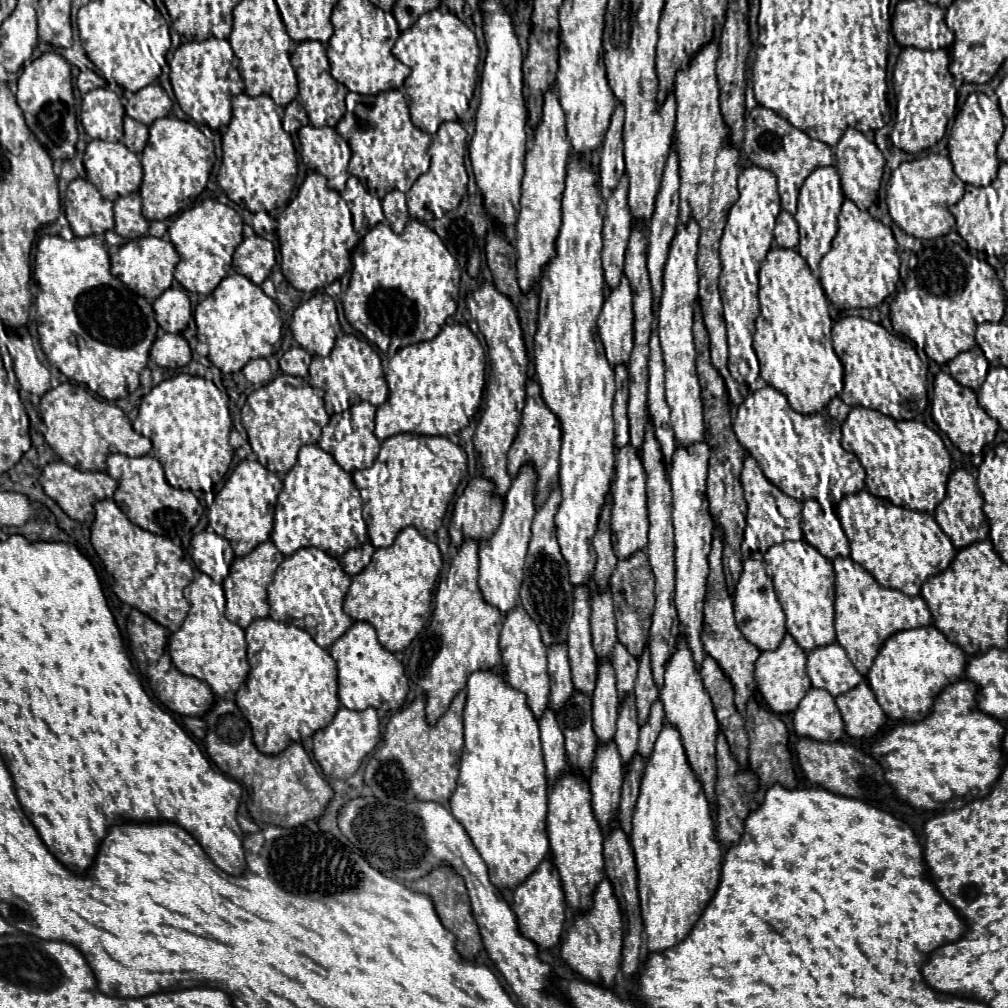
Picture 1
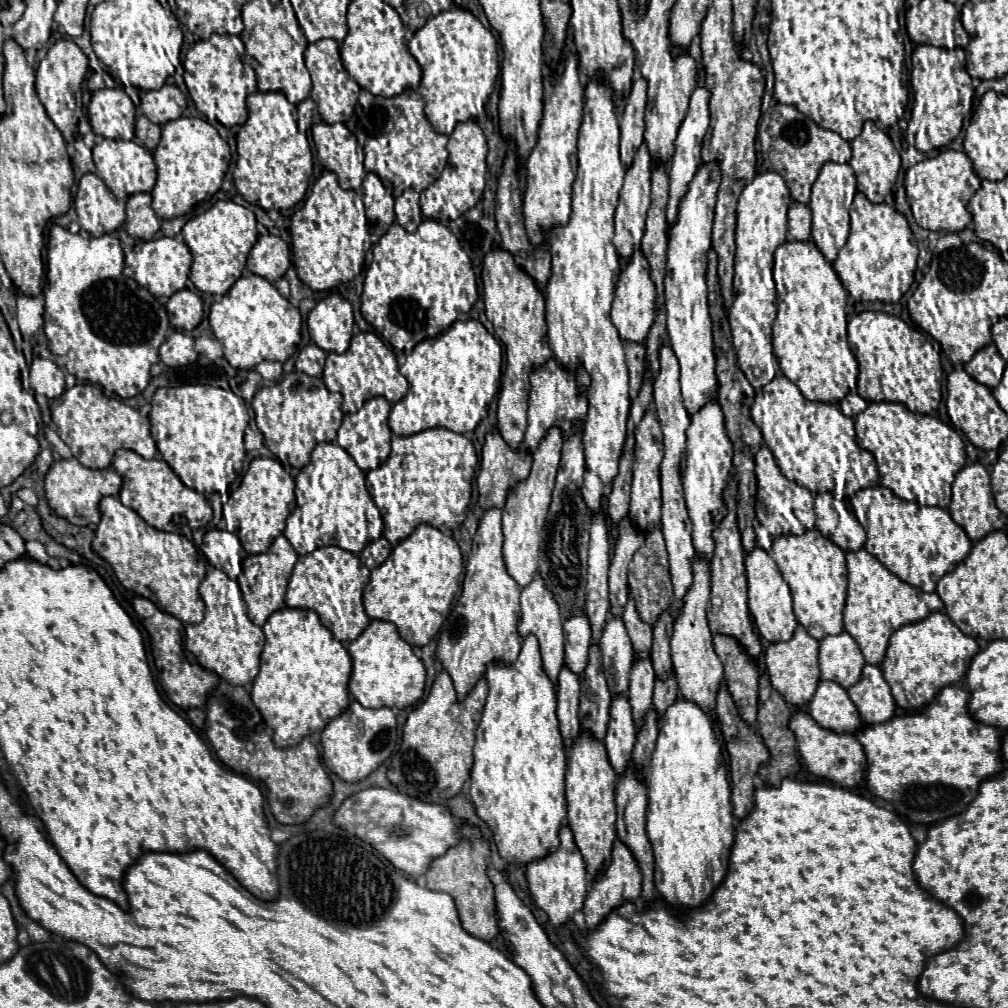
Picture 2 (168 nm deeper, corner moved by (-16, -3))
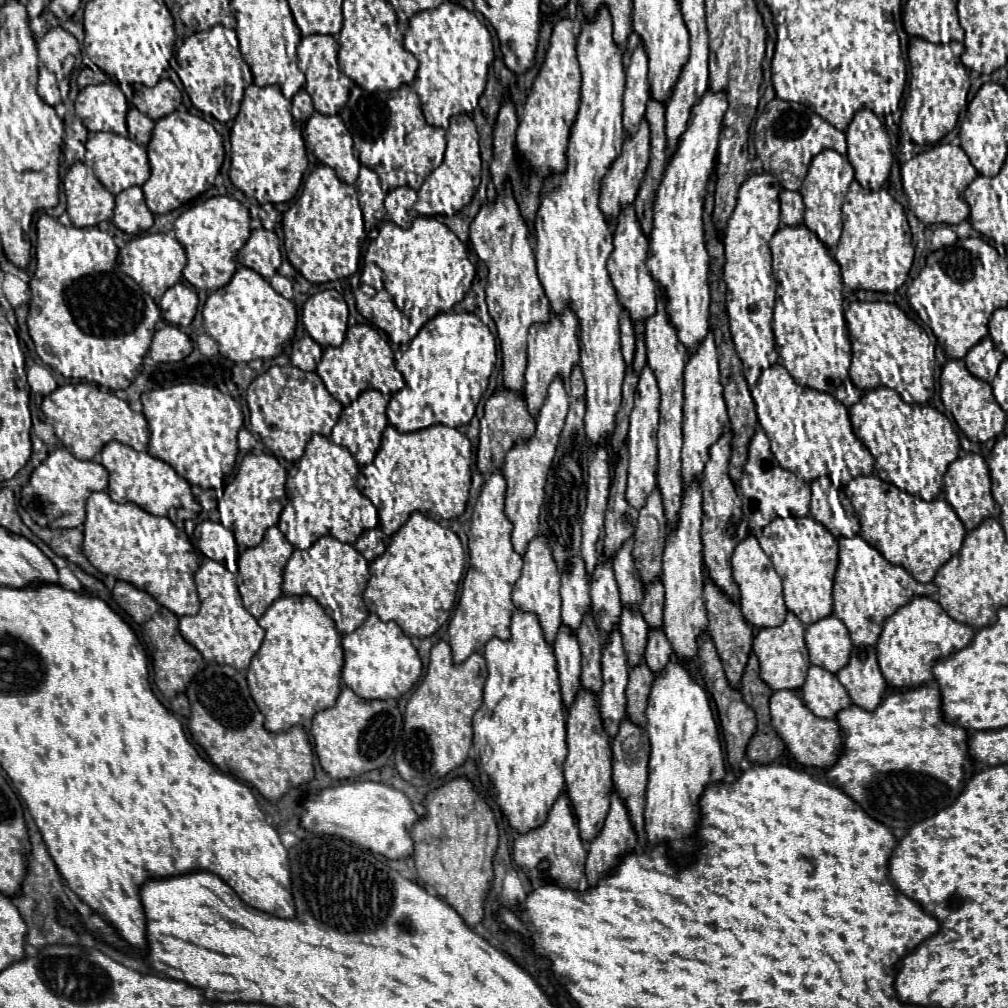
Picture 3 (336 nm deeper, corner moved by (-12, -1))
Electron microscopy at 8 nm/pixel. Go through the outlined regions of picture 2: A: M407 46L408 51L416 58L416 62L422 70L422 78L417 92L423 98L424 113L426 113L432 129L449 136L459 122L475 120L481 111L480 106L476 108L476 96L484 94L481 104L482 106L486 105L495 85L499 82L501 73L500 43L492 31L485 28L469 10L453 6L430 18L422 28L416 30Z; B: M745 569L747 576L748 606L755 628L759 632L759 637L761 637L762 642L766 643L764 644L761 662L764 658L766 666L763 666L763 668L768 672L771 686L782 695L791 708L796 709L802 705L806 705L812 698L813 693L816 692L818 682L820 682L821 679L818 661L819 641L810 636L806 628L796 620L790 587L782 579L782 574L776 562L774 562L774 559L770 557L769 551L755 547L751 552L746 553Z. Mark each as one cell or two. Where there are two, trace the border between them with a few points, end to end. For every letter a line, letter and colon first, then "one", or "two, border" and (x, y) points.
A: one
B: two, border (798, 622), (788, 639), (766, 643)

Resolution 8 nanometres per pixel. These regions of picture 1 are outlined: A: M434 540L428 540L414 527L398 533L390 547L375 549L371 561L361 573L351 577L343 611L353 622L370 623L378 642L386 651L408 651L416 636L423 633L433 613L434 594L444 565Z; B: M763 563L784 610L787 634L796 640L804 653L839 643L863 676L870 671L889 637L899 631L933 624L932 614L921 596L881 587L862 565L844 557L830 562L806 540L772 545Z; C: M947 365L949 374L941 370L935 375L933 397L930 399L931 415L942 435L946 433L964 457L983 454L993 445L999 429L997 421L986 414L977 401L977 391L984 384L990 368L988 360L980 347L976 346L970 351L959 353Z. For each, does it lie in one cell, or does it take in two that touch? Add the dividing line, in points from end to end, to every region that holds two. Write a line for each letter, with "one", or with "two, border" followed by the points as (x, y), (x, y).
A: one
B: two, border (833, 562), (835, 587), (834, 629), (836, 641)
C: two, border (949, 374), (958, 382), (976, 392)

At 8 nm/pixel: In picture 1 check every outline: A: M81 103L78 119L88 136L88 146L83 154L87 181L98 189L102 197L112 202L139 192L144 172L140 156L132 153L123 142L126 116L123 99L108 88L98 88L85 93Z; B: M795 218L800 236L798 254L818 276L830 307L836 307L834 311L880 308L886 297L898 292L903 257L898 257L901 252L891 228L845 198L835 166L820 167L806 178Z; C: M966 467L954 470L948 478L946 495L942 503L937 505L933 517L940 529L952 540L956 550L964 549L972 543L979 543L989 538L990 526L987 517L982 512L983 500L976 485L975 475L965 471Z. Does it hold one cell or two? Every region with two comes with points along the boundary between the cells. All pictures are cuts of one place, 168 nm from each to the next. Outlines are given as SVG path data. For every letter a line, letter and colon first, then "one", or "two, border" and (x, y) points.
A: two, border (88, 139), (100, 138), (102, 140), (122, 142)
B: two, border (845, 198), (837, 214), (836, 232), (831, 241), (830, 248), (819, 260), (818, 275)
C: one

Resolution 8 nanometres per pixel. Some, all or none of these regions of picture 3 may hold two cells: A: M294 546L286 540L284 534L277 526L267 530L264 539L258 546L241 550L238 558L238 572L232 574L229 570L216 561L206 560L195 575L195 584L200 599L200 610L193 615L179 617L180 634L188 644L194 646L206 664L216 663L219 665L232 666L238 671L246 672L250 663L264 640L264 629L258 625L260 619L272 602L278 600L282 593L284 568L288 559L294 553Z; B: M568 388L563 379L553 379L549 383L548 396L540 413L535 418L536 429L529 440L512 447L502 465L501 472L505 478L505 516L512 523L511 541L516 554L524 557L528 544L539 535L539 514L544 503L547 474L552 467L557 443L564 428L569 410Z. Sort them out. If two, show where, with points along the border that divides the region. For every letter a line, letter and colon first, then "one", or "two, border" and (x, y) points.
A: two, border (234, 574), (235, 585), (240, 594), (242, 605), (256, 619)
B: one

